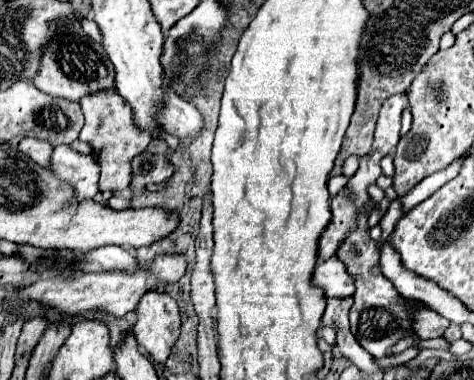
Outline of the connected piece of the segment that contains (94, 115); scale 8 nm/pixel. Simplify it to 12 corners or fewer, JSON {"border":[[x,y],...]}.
{"border":[[117,92],[81,100],[79,140],[101,166],[99,190],[131,182],[129,160],[145,152],[133,112]]}

